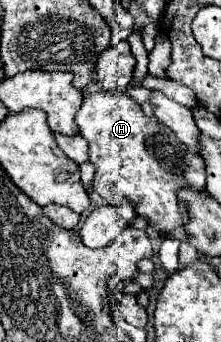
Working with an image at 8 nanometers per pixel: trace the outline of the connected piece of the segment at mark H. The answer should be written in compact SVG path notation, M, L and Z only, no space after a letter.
M95 91L89 97L85 97L75 117L75 123L79 125L79 135L89 145L89 161L95 165L93 189L109 205L119 205L123 199L129 199L135 205L137 215L145 217L147 223L159 233L167 233L187 223L187 215L181 201L177 199L177 191L183 185L189 185L193 191L205 193L205 163L199 155L187 151L187 147L181 141L177 141L177 137L173 137L171 129L161 125L155 117L147 117L141 111L141 105L131 101L127 95L105 91Z

